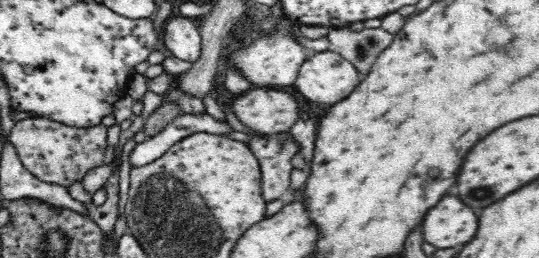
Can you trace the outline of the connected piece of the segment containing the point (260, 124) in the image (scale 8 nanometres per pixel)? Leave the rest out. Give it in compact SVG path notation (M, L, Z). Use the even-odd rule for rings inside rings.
M254 87L232 99L229 109L246 127L258 133L272 135L291 131L301 117L301 106L290 92Z

